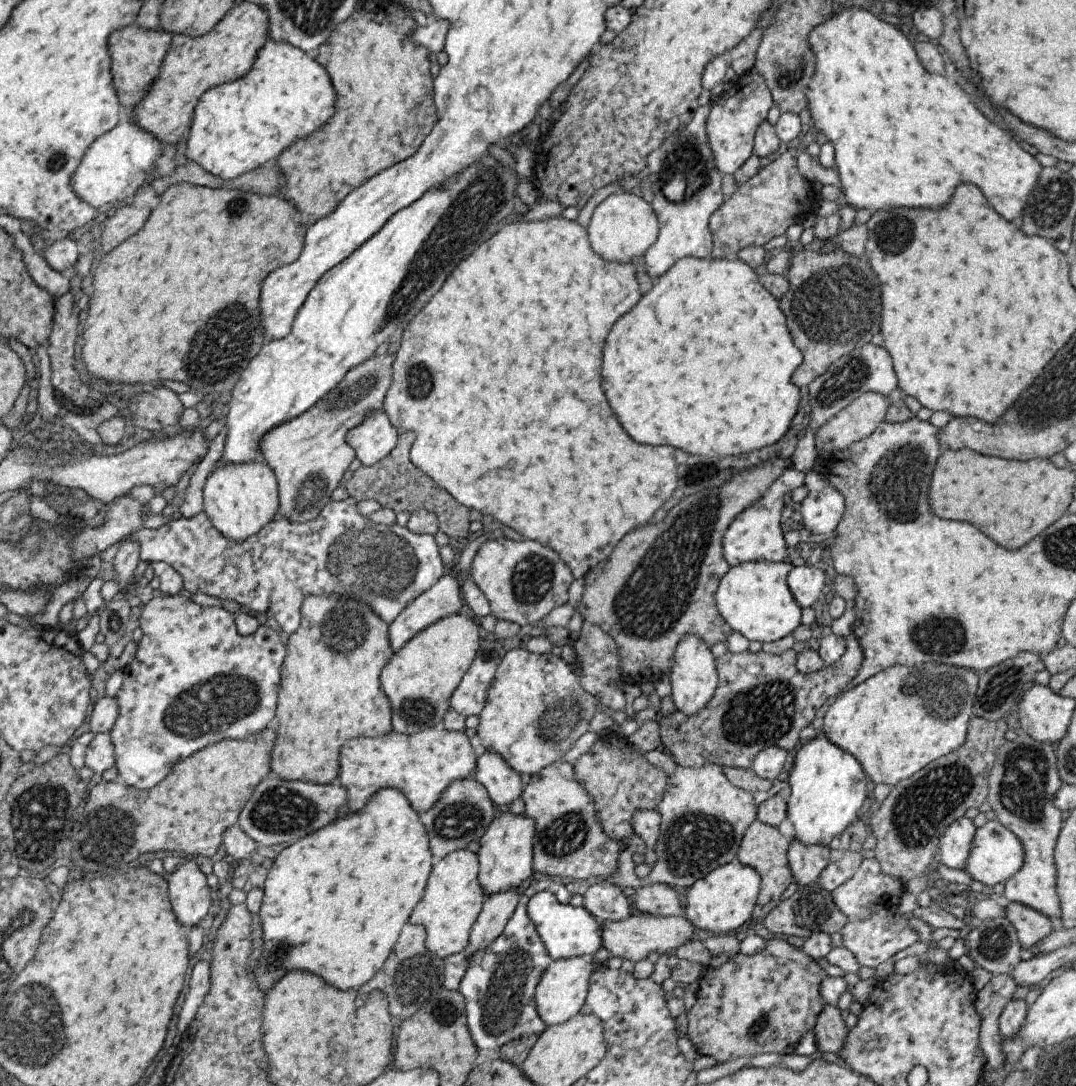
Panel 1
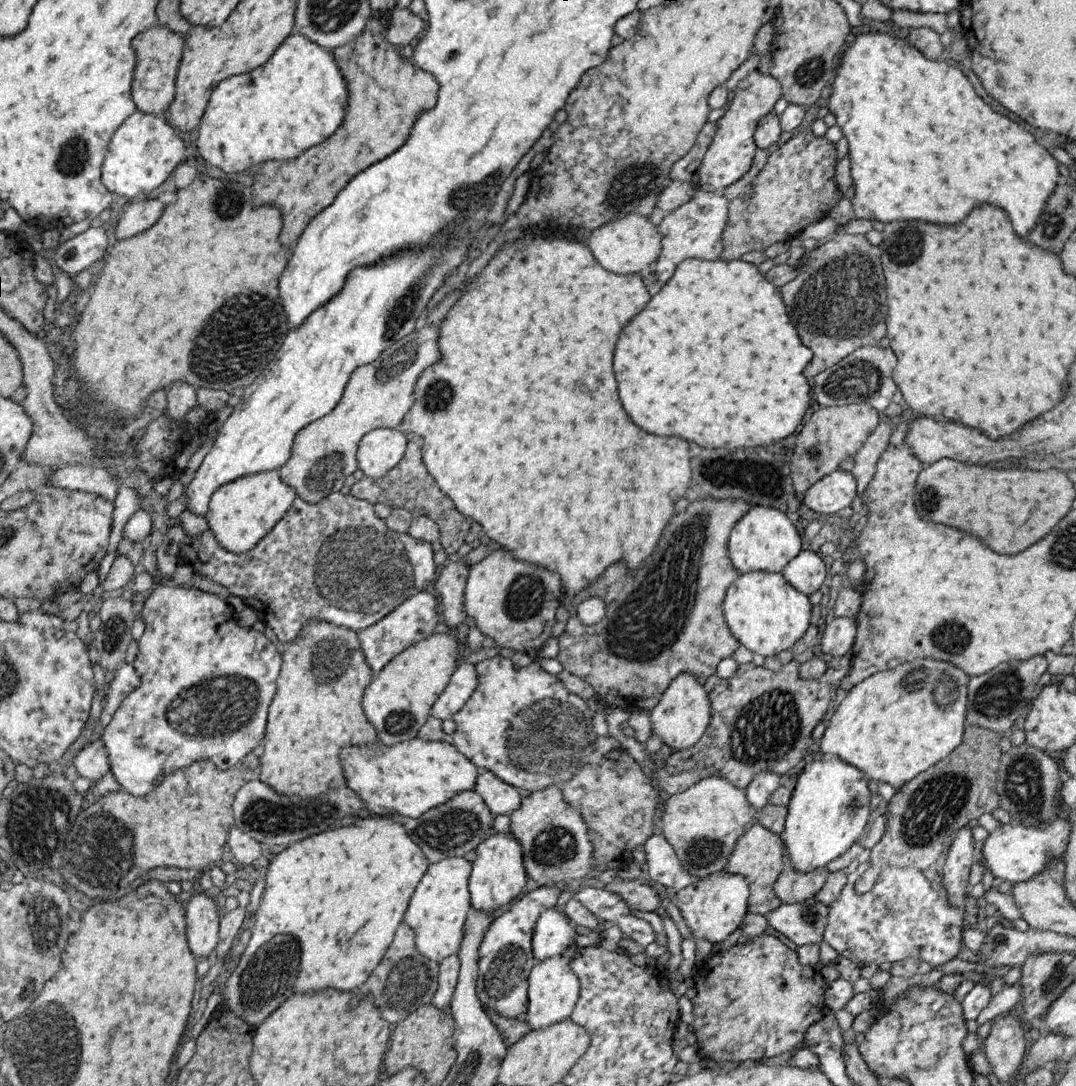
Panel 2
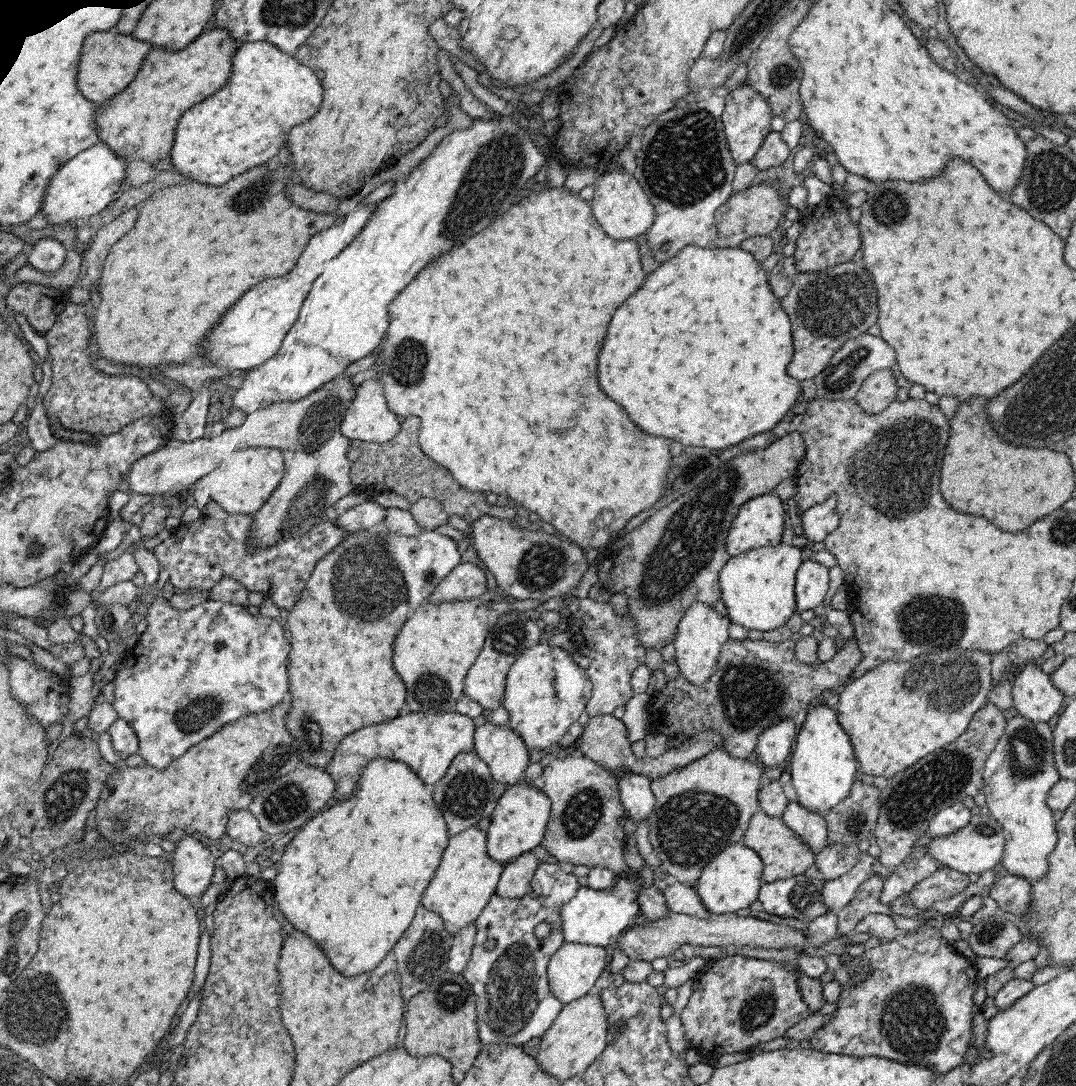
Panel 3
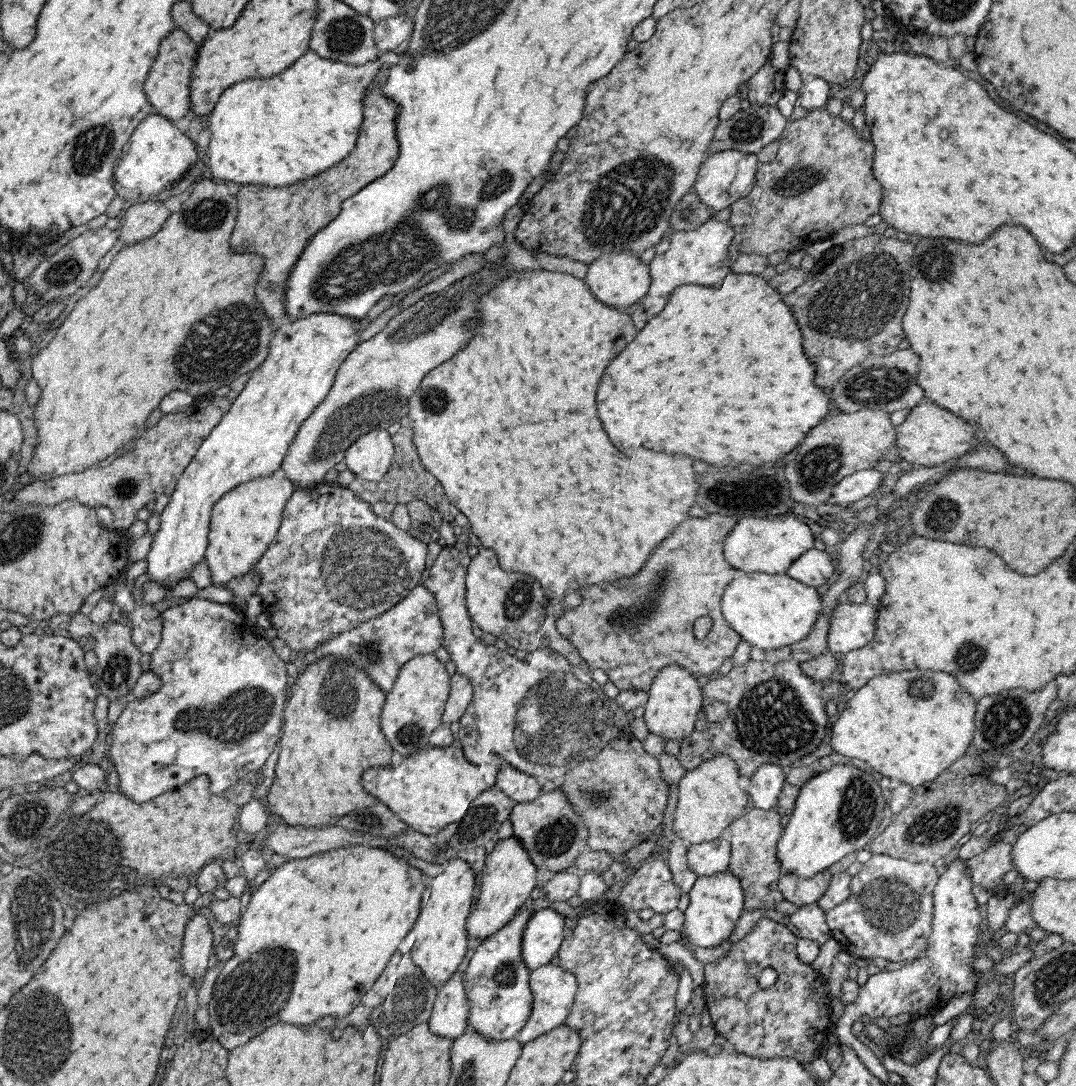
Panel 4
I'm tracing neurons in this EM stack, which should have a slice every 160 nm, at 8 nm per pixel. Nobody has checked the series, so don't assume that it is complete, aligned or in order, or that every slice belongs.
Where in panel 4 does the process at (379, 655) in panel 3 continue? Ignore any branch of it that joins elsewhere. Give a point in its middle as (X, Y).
(332, 733)

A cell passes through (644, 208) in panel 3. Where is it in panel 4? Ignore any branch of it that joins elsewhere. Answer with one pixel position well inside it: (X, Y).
(618, 279)

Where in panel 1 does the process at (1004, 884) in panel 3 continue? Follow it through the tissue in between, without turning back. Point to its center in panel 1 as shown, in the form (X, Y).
(1031, 926)

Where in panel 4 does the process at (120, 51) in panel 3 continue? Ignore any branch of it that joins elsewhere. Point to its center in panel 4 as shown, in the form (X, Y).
(169, 86)

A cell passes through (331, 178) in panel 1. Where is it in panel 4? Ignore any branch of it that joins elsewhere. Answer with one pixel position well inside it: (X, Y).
(275, 223)

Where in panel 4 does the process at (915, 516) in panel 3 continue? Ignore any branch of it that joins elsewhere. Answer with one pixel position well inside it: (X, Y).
(953, 609)

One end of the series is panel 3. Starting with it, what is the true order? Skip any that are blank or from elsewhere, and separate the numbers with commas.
3, 1, 2, 4

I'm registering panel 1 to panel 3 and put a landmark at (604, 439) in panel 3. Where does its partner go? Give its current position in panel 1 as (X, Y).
(600, 447)

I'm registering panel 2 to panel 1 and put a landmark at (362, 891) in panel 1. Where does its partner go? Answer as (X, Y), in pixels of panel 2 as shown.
(361, 886)

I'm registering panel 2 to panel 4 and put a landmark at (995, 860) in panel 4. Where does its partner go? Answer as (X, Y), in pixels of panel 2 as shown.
(992, 861)

